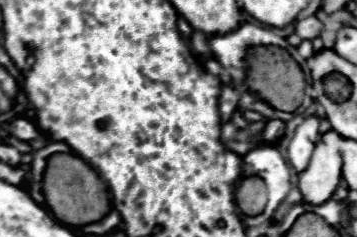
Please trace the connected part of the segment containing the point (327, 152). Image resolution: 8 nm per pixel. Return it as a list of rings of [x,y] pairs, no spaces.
[[[333,130],[323,134],[317,142],[309,166],[299,174],[299,190],[303,194],[303,202],[319,206],[333,196],[341,180],[339,142],[341,136]]]

